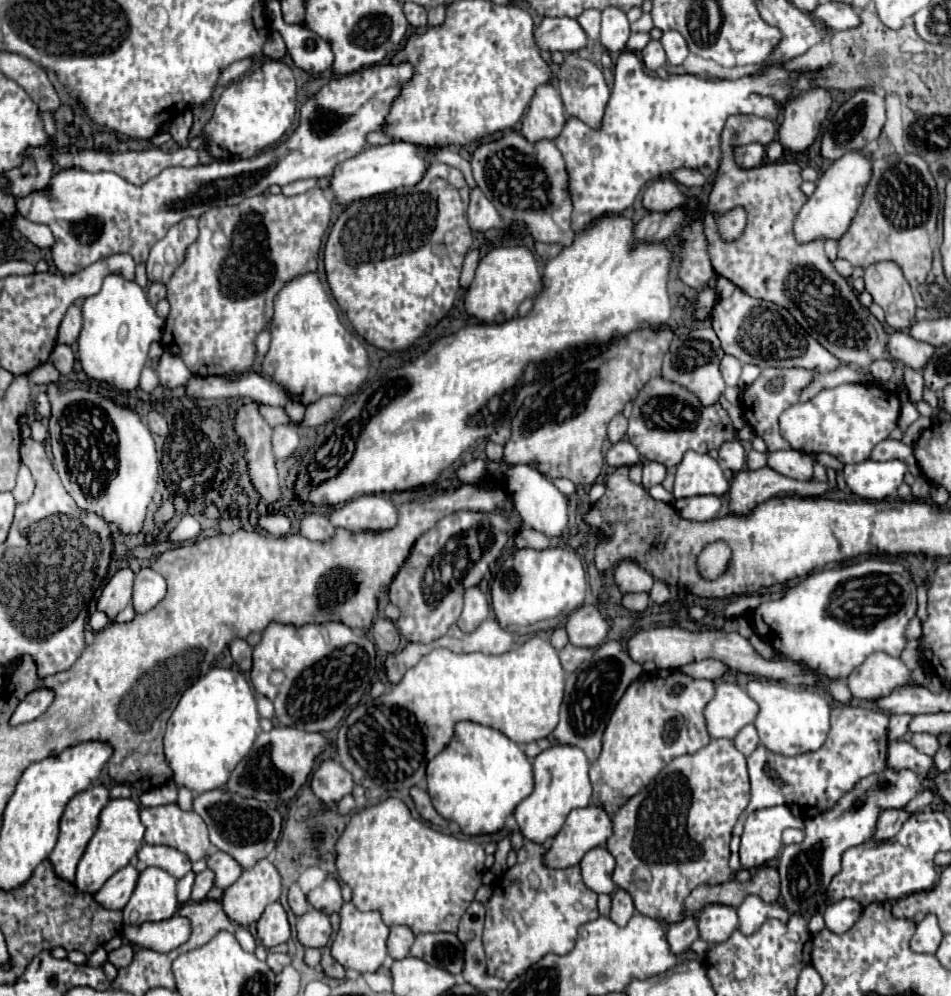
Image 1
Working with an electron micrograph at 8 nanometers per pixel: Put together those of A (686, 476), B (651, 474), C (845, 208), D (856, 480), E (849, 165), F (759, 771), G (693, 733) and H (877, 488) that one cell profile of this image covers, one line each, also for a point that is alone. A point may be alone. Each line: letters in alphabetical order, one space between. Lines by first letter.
A
B
C E
D H
F
G

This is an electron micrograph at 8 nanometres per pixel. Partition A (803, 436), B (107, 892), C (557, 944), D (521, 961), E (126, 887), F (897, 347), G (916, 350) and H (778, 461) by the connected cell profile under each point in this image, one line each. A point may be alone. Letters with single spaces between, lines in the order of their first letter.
A
B E
C D
F G
H

